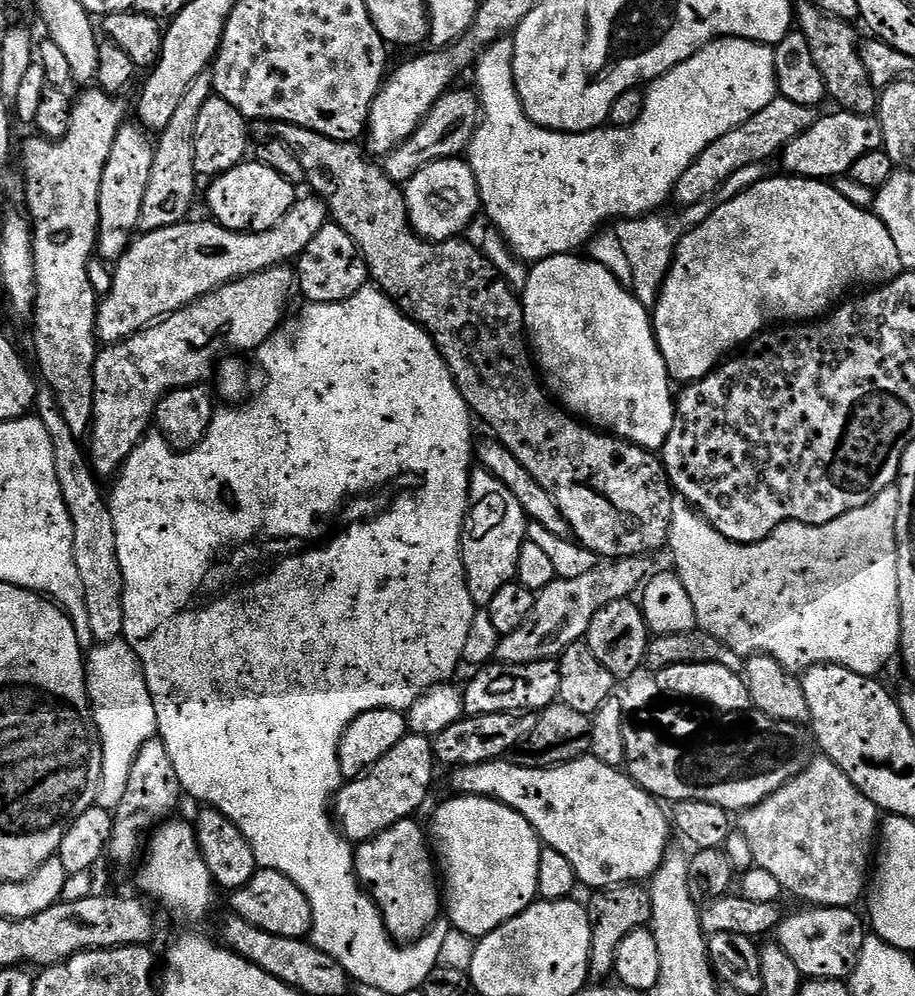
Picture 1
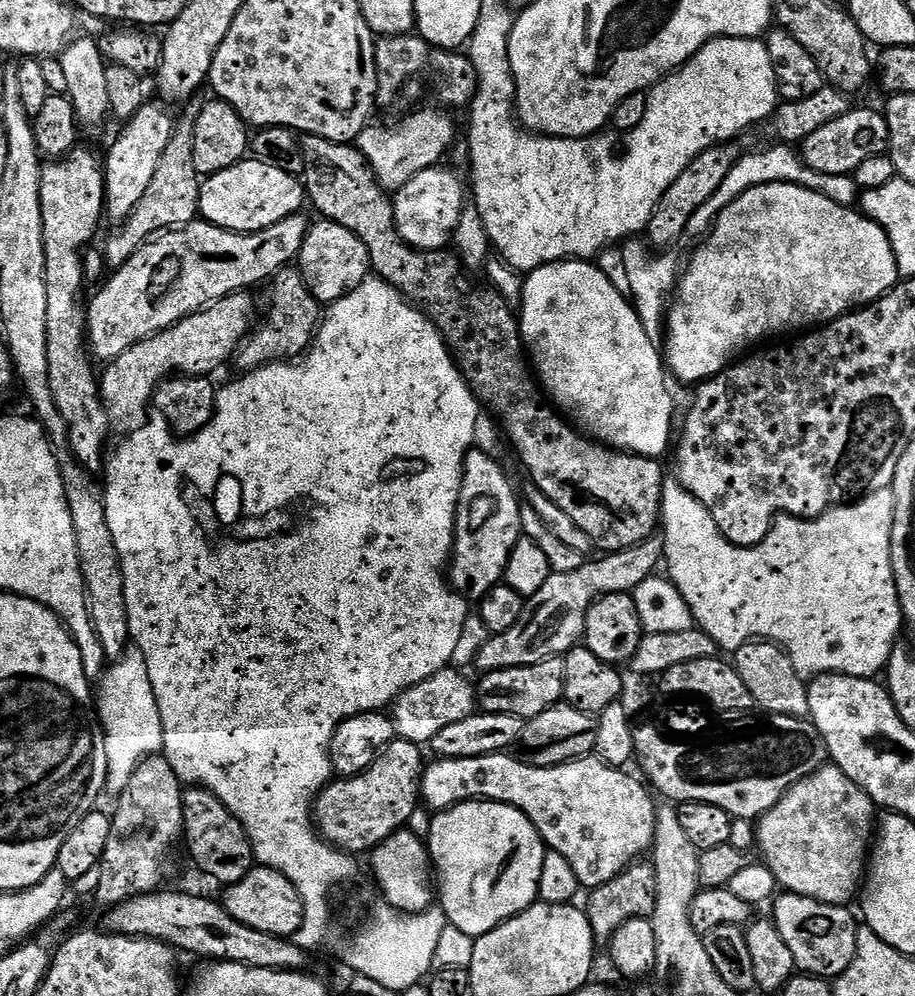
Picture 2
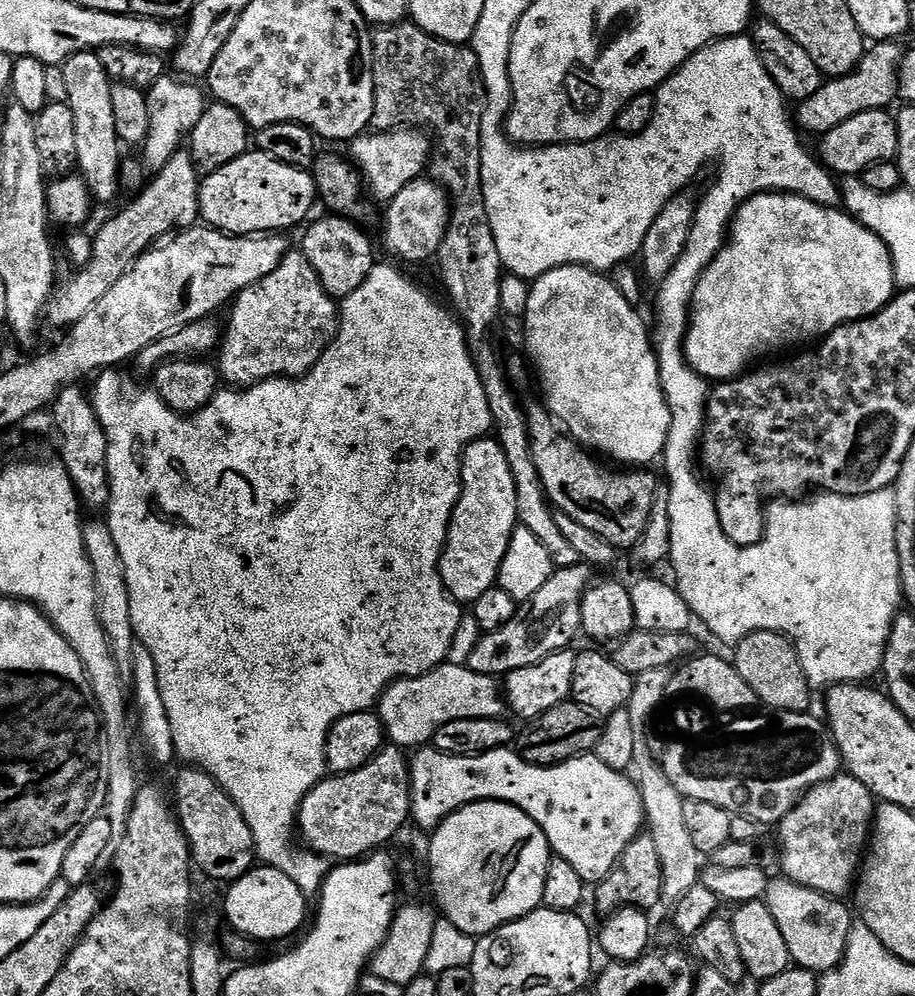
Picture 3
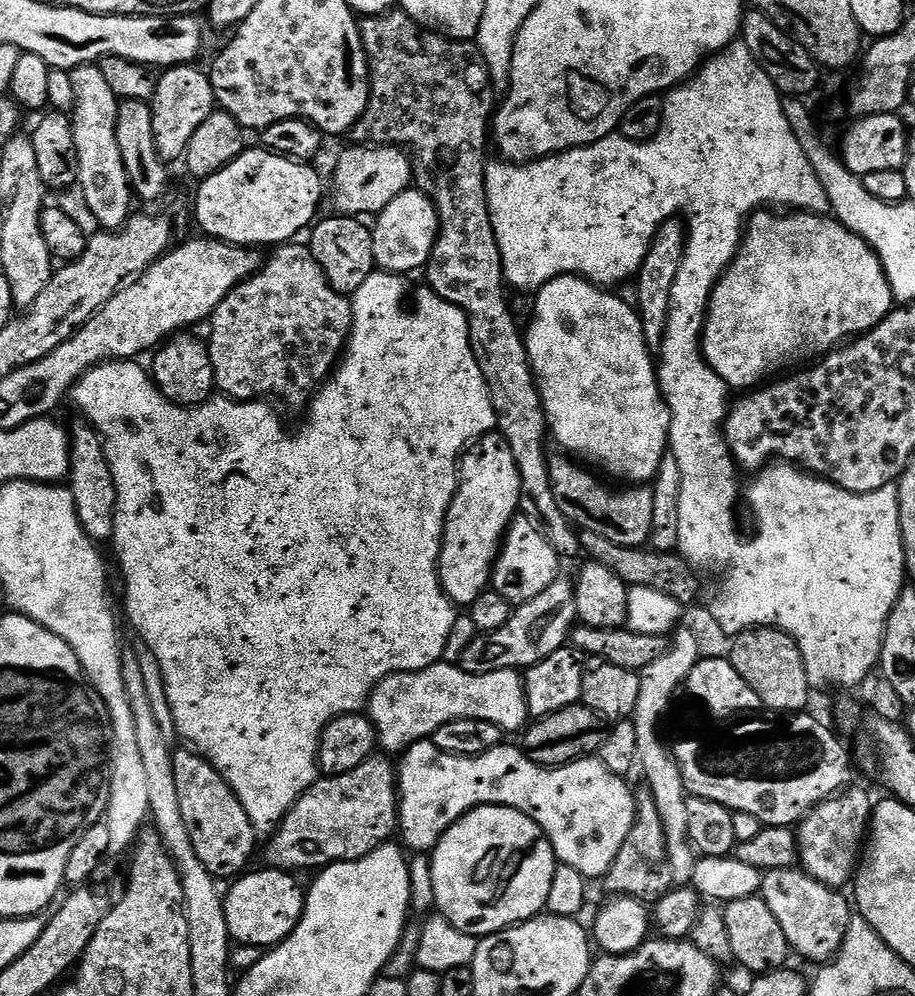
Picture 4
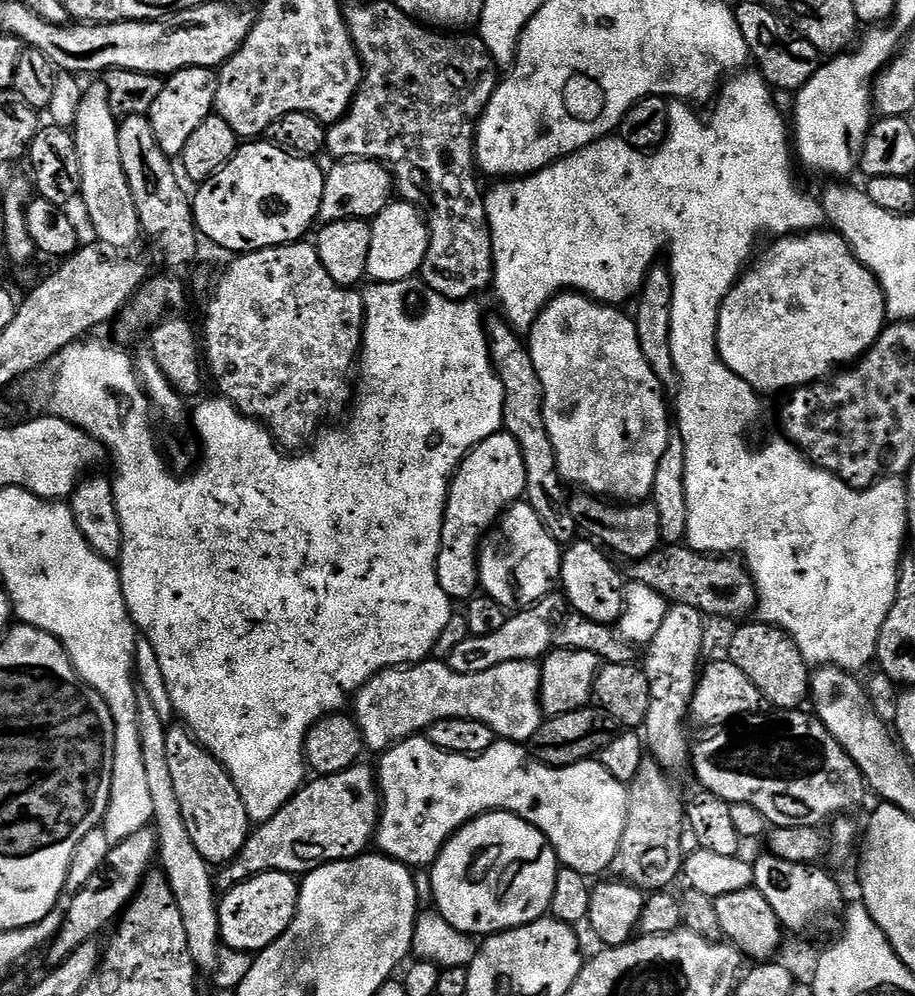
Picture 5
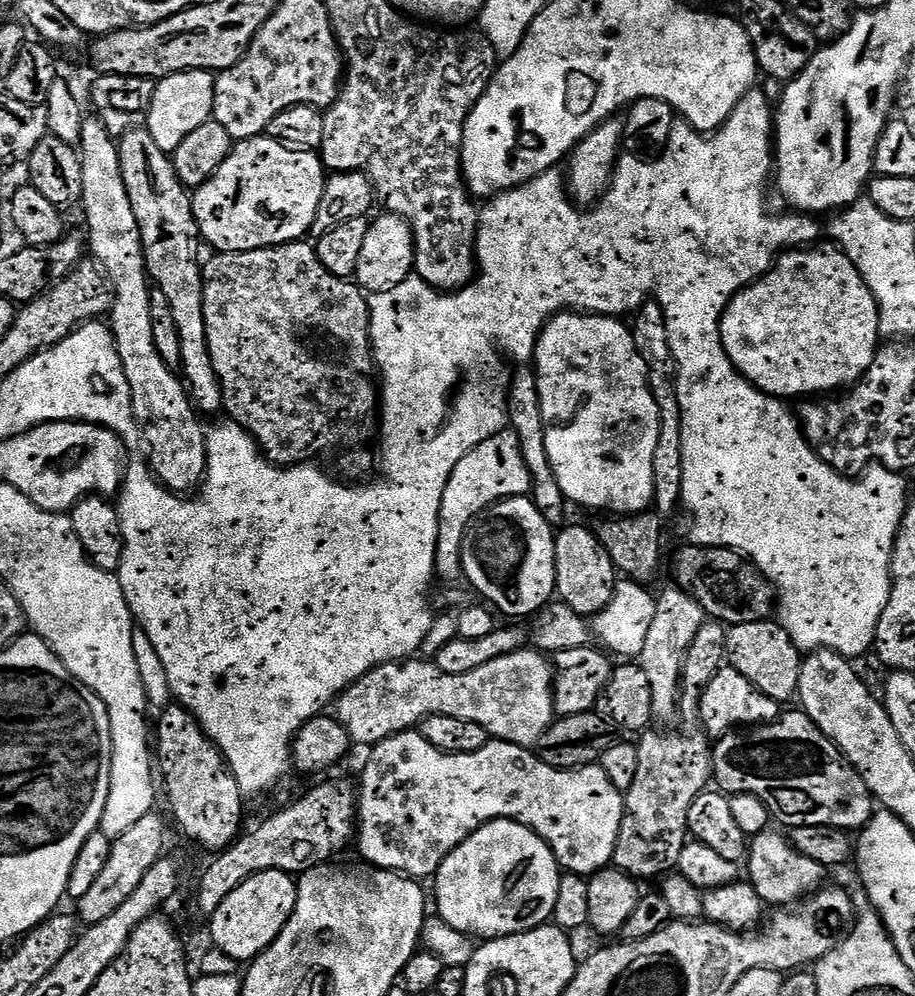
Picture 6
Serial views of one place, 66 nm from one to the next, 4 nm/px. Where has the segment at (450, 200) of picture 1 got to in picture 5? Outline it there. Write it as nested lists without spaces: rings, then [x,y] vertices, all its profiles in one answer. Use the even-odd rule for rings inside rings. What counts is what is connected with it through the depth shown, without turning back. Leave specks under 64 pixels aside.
[[[389,202],[371,221],[367,279],[377,284],[411,280],[419,273],[428,249],[428,224],[415,204]]]

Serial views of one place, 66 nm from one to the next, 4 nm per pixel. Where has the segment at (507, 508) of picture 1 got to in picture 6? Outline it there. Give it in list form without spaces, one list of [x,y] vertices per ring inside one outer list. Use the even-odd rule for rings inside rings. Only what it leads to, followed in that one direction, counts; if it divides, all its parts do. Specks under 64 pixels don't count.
[[[505,430],[486,438],[454,466],[442,494],[440,529],[436,543],[436,576],[456,582],[461,579],[460,554],[464,550],[464,537],[473,523],[480,519],[493,504],[511,496],[528,496],[533,486],[532,471],[524,461],[524,448],[518,434]]]

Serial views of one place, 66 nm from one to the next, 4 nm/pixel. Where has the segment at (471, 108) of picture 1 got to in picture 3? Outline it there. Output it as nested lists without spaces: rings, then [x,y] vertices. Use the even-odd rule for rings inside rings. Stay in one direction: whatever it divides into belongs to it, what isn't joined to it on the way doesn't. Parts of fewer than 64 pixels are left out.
[[[395,128],[393,132],[372,130],[363,136],[353,136],[349,144],[352,145],[349,146],[347,155],[360,173],[367,195],[372,195],[376,200],[390,202],[398,194],[402,194],[402,190],[406,190],[410,182],[425,175],[432,155],[433,141],[427,131],[419,128]]]

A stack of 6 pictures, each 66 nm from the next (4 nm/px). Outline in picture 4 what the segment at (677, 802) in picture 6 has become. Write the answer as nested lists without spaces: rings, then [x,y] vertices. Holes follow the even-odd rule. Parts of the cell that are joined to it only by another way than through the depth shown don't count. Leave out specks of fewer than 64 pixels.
[[[647,790],[637,791],[635,798],[636,821],[630,834],[626,834],[626,842],[622,842],[622,850],[618,850],[618,858],[614,858],[610,870],[603,876],[602,884],[606,891],[612,892],[608,894],[613,897],[632,896],[651,906],[672,889],[674,881],[670,874],[666,834],[658,814],[658,806],[654,806],[652,793]]]

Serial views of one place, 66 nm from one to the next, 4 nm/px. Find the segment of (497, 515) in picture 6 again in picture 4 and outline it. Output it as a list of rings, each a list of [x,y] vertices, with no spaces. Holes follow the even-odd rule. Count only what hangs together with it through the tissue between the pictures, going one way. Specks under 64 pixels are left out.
[[[531,519],[528,520],[513,520],[492,566],[491,587],[513,606],[522,605],[530,598],[538,598],[538,594],[542,594],[542,590],[546,590],[546,586],[561,575],[562,557],[556,553],[554,546],[550,546],[539,527]]]

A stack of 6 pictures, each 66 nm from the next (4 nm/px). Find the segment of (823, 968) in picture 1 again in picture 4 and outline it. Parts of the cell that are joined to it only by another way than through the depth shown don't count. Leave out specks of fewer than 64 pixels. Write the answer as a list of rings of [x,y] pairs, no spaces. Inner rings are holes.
[[[799,867],[770,870],[764,873],[758,895],[770,906],[774,918],[786,933],[786,942],[793,953],[804,960],[813,960],[816,966],[823,966],[840,951],[846,938],[848,924],[854,912],[850,900],[843,891],[828,888]]]

